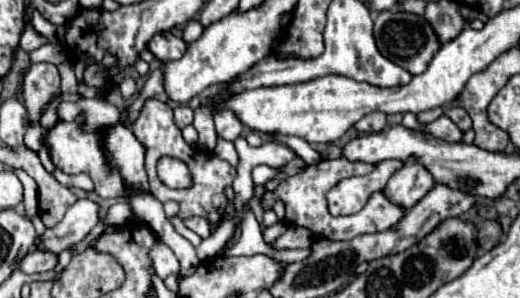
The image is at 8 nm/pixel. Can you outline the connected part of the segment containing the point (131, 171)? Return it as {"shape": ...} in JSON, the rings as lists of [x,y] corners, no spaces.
{"shape":[[[122,123],[108,127],[106,131],[106,159],[118,167],[122,185],[134,191],[150,191],[150,183],[144,167],[146,147],[130,133]]]}

